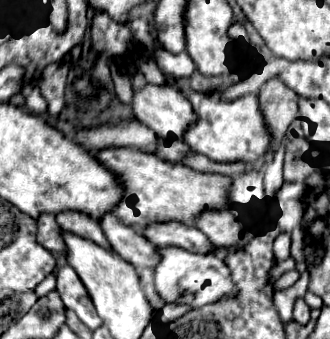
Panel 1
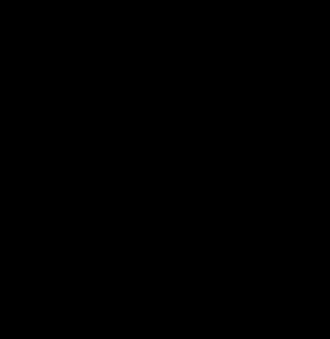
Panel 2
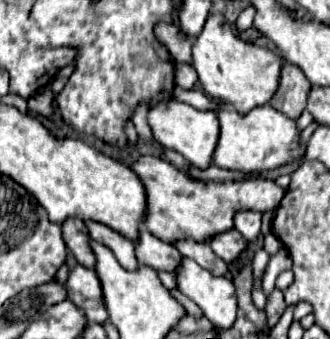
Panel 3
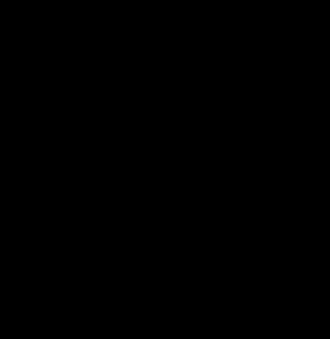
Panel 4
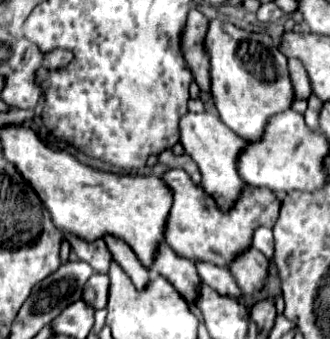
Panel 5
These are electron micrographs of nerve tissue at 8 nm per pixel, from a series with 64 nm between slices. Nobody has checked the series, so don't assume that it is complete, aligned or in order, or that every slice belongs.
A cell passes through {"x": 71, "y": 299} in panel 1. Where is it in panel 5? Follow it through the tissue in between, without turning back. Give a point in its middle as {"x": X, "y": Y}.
{"x": 96, "y": 294}

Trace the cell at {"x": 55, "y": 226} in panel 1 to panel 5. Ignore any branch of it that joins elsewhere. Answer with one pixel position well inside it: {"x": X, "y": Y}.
{"x": 98, "y": 255}

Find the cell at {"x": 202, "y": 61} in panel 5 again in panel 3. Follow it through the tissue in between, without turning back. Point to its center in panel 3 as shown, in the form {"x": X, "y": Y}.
{"x": 179, "y": 44}

